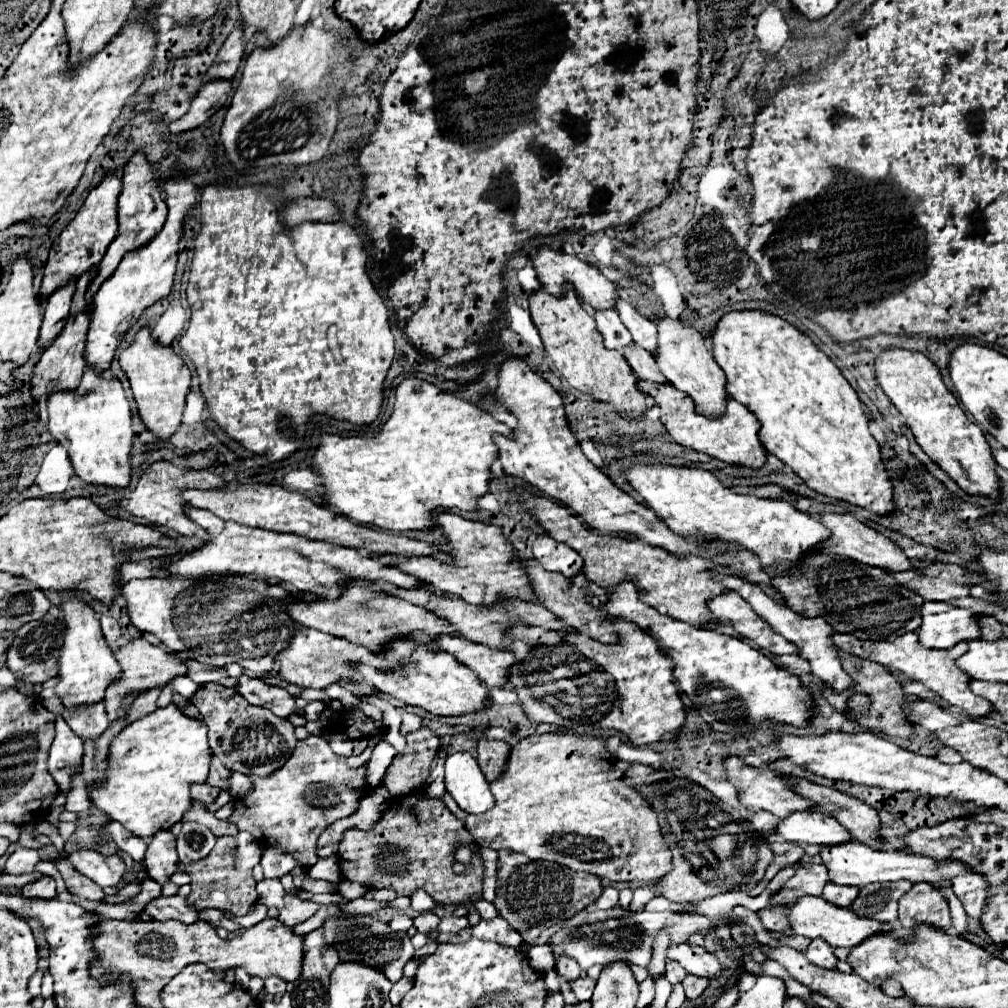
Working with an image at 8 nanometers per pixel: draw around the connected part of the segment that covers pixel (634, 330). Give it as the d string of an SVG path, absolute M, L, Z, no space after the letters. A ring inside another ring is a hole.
M616 298L614 310L618 312L622 324L630 330L634 342L654 354L654 346L656 346L656 330L654 330L654 324L648 318L644 318L642 314L638 314L632 308L632 304L628 300L624 300L624 298Z

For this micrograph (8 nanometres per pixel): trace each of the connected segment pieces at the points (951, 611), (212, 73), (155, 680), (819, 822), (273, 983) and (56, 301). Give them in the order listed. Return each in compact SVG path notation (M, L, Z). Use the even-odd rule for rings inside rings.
M924 602L922 626L916 630L918 640L926 648L950 648L956 642L980 638L970 610L956 608L948 602Z
M242 22L226 38L224 46L218 52L218 58L206 72L206 78L234 78L244 56L244 26Z
M144 638L128 640L124 646L120 646L120 650L114 656L116 656L118 664L122 666L122 676L118 680L110 682L110 686L106 688L106 712L108 712L110 722L124 716L124 710L128 708L128 702L136 692L164 686L170 678L174 678L178 674L186 674L186 666L180 658L174 658L174 654L168 654L166 650L150 644Z
M808 808L804 812L792 812L788 818L780 820L780 824L768 836L768 842L776 840L830 846L852 840L852 836L830 814L824 814L818 808Z
M266 978L266 984L264 984L264 990L266 994L284 994L286 992L286 982L282 978Z
M72 278L66 286L58 288L50 294L44 302L44 322L40 328L40 346L48 346L66 324L66 318L70 314L70 300L76 290L76 280Z

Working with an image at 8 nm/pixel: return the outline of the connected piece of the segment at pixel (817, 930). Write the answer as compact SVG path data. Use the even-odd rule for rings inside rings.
M802 896L796 898L794 904L786 904L784 906L790 928L794 930L794 934L802 934L806 938L824 938L826 942L830 942L830 946L838 948L838 946L846 946L852 948L858 942L862 942L862 938L868 938L870 934L882 932L882 930L894 930L900 938L908 936L908 930L904 930L902 926L892 926L892 924L880 924L878 920L870 920L864 916L858 916L854 910L850 908L842 908L842 906L834 906L830 902L826 902L822 896Z

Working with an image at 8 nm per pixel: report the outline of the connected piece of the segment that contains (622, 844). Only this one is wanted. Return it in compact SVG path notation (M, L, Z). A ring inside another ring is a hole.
M548 732L548 734L534 734L528 738L522 738L516 746L512 746L510 756L506 760L506 768L504 772L490 782L490 790L494 794L496 804L486 810L484 814L466 814L466 824L464 828L472 834L474 842L480 848L492 848L492 850L514 850L520 852L532 860L550 860L562 866L568 866L576 872L588 872L588 874L596 874L600 878L608 878L612 882L642 882L642 884L650 884L662 876L666 876L670 872L670 850L666 850L666 844L662 842L662 834L660 834L660 826L658 826L658 818L654 814L654 810L650 810L648 802L636 792L632 790L632 786L624 786L620 784L620 778L624 774L624 770L628 768L626 762L618 760L616 756L612 756L602 738L596 736L576 736L576 734L562 734L562 732Z

